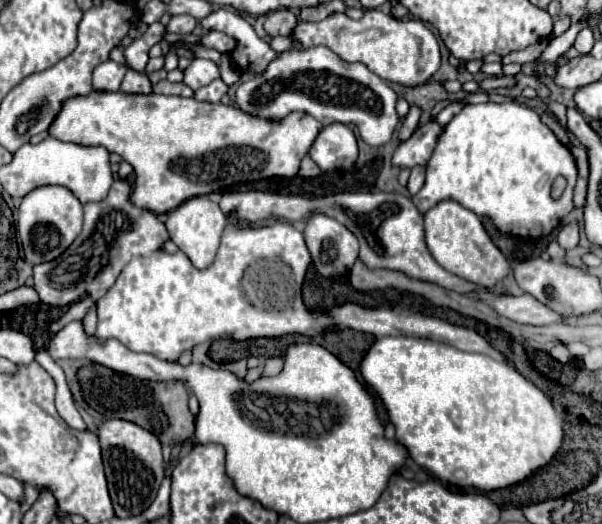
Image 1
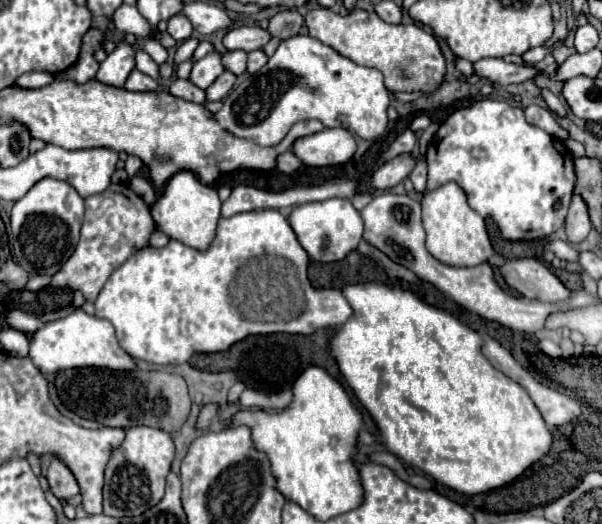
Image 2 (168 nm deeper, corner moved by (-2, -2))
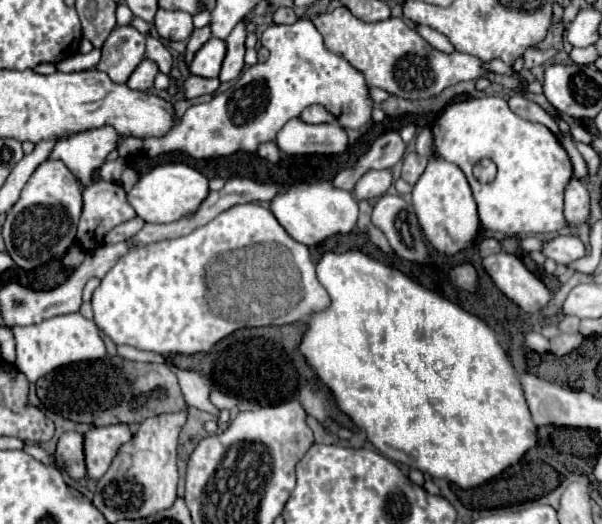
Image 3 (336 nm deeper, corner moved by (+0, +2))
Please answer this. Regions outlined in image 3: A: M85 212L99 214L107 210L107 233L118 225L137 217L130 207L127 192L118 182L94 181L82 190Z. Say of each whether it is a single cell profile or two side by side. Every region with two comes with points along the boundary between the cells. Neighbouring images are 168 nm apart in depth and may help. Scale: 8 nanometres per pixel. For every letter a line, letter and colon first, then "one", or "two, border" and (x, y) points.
A: one

